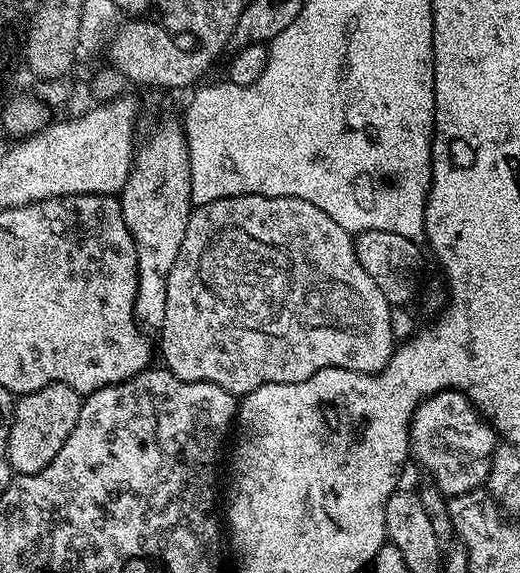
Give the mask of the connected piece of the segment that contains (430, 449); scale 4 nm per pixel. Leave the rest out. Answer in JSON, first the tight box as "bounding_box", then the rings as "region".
{"bounding_box":[408,390,500,496],"region":[[[441,390],[439,394],[433,394],[431,398],[425,398],[416,408],[414,418],[412,421],[410,421],[410,436],[408,439],[409,449],[412,451],[413,457],[414,454],[416,457],[418,457],[419,464],[427,470],[425,473],[428,475],[428,478],[434,481],[446,496],[466,494],[471,490],[477,490],[487,481],[487,479],[489,479],[490,466],[492,463],[494,463],[494,459],[496,457],[496,449],[494,450],[494,445],[496,445],[497,442],[500,442],[500,438],[494,427],[491,426],[490,423],[478,413],[478,409],[476,409],[474,405],[470,403],[470,399],[459,390]]]}

